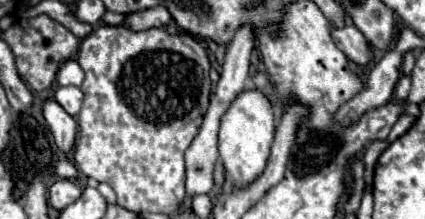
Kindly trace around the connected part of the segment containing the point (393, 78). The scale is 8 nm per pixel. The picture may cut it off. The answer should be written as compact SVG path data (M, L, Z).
M396 49L388 51L384 55L384 59L380 63L376 63L376 67L370 71L368 85L356 97L352 97L348 103L344 103L344 107L340 107L340 111L336 113L336 119L340 119L340 123L348 125L348 123L360 119L360 115L364 111L386 105L400 79L400 67L402 67L402 53Z

